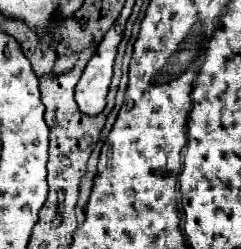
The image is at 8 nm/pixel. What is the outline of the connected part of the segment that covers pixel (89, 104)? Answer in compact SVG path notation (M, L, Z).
M104 39L96 55L88 61L82 79L76 85L76 103L82 113L98 115L106 107L106 95L112 79L112 65L104 65Z

